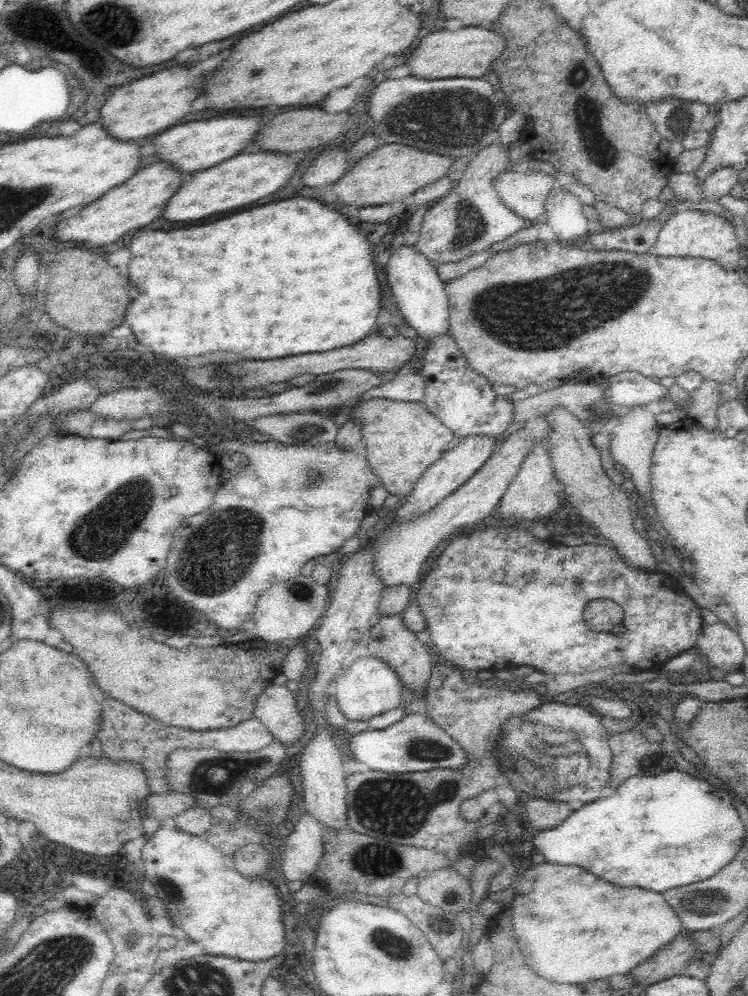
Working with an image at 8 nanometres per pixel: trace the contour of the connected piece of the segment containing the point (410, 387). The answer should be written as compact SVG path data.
M396 373L385 379L380 386L370 388L365 398L389 398L390 400L421 403L424 396L425 384L420 374Z

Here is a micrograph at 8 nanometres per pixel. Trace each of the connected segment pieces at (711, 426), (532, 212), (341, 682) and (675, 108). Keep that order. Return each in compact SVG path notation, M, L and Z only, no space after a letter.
M705 380L697 391L690 392L692 404L686 412L688 419L710 431L717 429L718 406L725 400L718 385L714 380Z
M536 170L498 174L493 187L504 206L520 218L536 221L544 217L545 203L554 189L554 176Z
M370 656L358 658L351 665L345 666L336 678L335 699L339 710L347 720L368 720L370 717L402 706L404 689L400 678L388 663Z
M664 98L648 102L646 112L654 129L666 142L681 142L692 132L702 130L706 113L712 108L703 102L688 102L679 98Z

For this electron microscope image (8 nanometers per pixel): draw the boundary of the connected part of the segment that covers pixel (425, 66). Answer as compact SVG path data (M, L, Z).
M463 26L458 32L450 32L444 28L422 38L420 46L410 54L408 68L418 78L480 78L491 72L491 64L506 48L506 39L494 32L492 28L480 26Z

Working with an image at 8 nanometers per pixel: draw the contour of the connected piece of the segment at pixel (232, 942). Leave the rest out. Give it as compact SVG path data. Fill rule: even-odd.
M163 825L153 834L144 835L141 856L145 878L158 892L173 928L186 932L185 942L197 942L208 955L226 955L252 962L268 960L284 952L284 902L269 879L244 878L235 869L232 857L213 847L201 835Z

